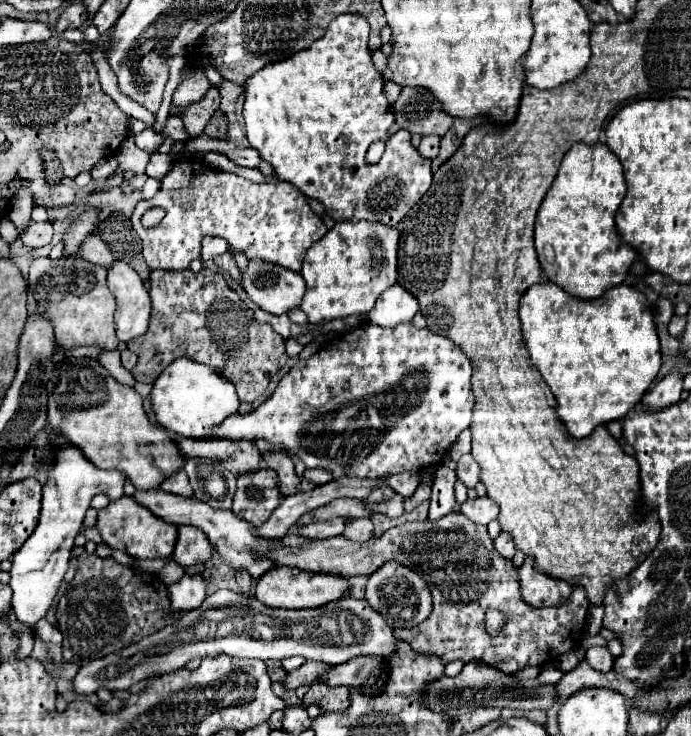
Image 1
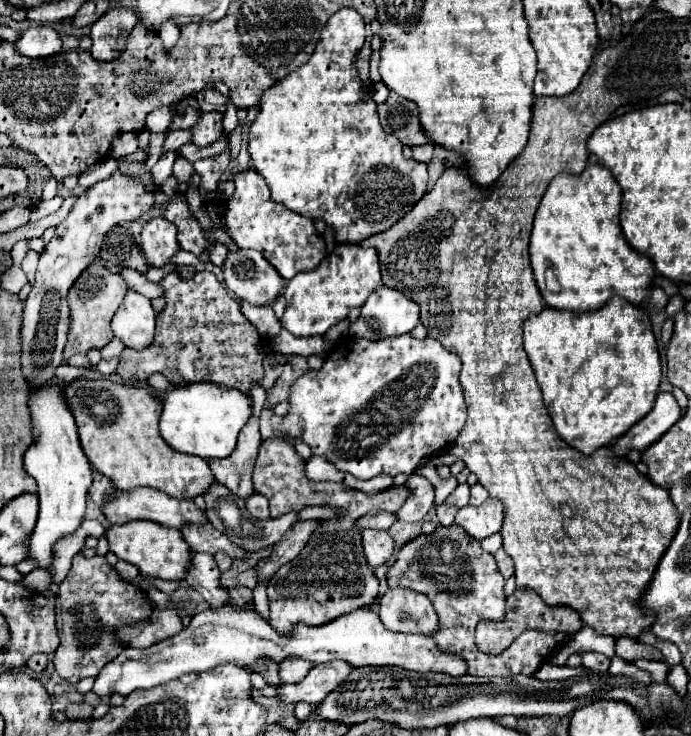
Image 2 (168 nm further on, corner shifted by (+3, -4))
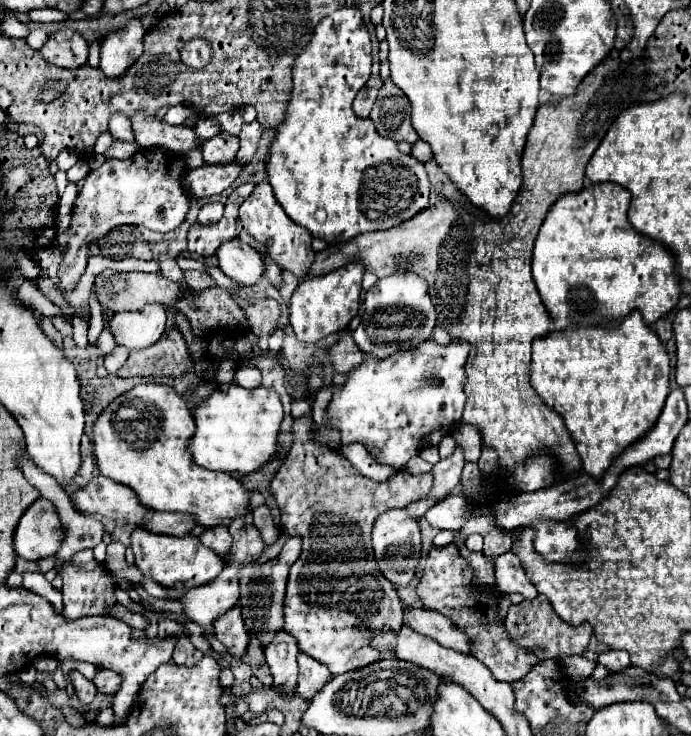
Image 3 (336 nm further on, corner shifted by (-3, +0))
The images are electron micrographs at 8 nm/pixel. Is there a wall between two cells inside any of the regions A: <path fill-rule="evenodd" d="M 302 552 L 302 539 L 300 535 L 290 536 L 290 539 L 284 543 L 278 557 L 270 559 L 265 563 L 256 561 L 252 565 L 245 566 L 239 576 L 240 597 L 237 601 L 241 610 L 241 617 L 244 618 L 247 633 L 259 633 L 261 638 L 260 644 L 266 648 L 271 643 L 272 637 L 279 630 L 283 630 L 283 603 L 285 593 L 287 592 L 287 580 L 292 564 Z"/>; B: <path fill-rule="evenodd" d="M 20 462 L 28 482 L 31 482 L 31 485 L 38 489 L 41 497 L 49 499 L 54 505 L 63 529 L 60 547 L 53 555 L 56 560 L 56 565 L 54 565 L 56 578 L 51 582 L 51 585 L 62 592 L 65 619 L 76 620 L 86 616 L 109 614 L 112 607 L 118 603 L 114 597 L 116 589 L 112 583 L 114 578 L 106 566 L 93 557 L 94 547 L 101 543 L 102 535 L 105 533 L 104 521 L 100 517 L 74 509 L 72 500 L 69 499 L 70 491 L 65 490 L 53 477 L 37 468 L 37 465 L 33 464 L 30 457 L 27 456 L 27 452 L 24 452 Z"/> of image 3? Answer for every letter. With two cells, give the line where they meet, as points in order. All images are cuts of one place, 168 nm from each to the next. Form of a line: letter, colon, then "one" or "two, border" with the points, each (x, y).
A: one
B: two, border (92, 550), (84, 549), (78, 551), (63, 565), (60, 569), (61, 591)

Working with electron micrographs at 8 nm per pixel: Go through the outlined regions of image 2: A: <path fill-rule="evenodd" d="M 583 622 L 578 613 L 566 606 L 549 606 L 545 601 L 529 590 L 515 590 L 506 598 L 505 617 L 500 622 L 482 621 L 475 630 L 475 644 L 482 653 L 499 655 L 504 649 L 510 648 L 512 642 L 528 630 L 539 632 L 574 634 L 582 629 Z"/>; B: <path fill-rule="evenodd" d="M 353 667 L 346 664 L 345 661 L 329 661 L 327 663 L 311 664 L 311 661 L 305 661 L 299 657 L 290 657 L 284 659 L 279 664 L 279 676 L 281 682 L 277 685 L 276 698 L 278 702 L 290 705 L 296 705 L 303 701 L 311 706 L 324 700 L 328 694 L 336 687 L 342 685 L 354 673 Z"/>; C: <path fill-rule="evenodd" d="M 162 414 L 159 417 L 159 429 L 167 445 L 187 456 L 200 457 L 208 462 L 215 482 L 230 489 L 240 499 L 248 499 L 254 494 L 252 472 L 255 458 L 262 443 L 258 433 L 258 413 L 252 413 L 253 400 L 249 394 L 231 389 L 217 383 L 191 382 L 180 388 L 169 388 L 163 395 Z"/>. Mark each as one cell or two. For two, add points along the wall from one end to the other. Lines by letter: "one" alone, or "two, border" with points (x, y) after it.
A: one
B: two, border (315, 664), (307, 675), (298, 682), (281, 682)
C: two, border (254, 413), (239, 432), (233, 450), (223, 458), (209, 459), (207, 461)

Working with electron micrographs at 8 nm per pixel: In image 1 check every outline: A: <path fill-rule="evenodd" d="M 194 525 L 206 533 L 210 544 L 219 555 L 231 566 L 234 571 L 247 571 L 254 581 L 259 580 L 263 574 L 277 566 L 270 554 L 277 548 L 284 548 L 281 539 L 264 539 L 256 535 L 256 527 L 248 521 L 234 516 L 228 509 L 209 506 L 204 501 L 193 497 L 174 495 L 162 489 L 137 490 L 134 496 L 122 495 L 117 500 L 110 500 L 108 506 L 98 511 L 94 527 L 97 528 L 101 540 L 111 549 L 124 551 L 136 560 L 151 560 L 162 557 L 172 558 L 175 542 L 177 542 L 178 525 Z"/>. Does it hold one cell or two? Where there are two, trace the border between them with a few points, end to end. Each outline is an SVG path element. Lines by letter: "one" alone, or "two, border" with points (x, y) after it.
A: two, border (134, 496), (140, 504), (143, 504), (158, 516), (177, 526)

